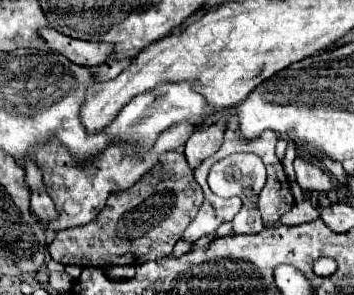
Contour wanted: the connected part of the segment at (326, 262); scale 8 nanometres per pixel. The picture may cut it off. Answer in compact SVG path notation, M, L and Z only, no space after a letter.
M317 259L313 265L315 275L323 275L323 277L335 273L335 269L337 269L337 263L333 259Z

